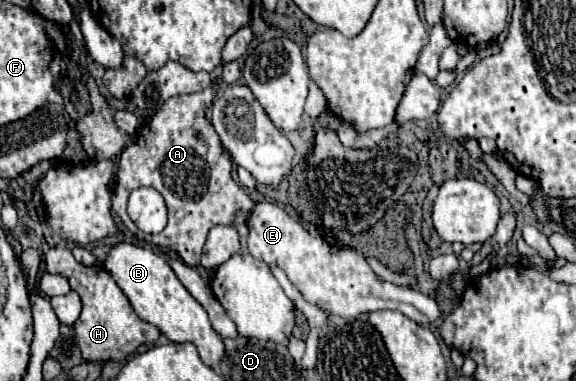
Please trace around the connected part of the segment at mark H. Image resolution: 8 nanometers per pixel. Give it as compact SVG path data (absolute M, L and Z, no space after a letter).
M49 250L45 254L45 264L49 274L65 276L71 288L81 296L83 312L79 320L73 324L73 330L75 342L85 360L123 360L125 356L133 354L141 344L151 344L159 338L161 332L135 314L127 296L121 292L113 276L103 266L83 266L73 258L71 250Z

